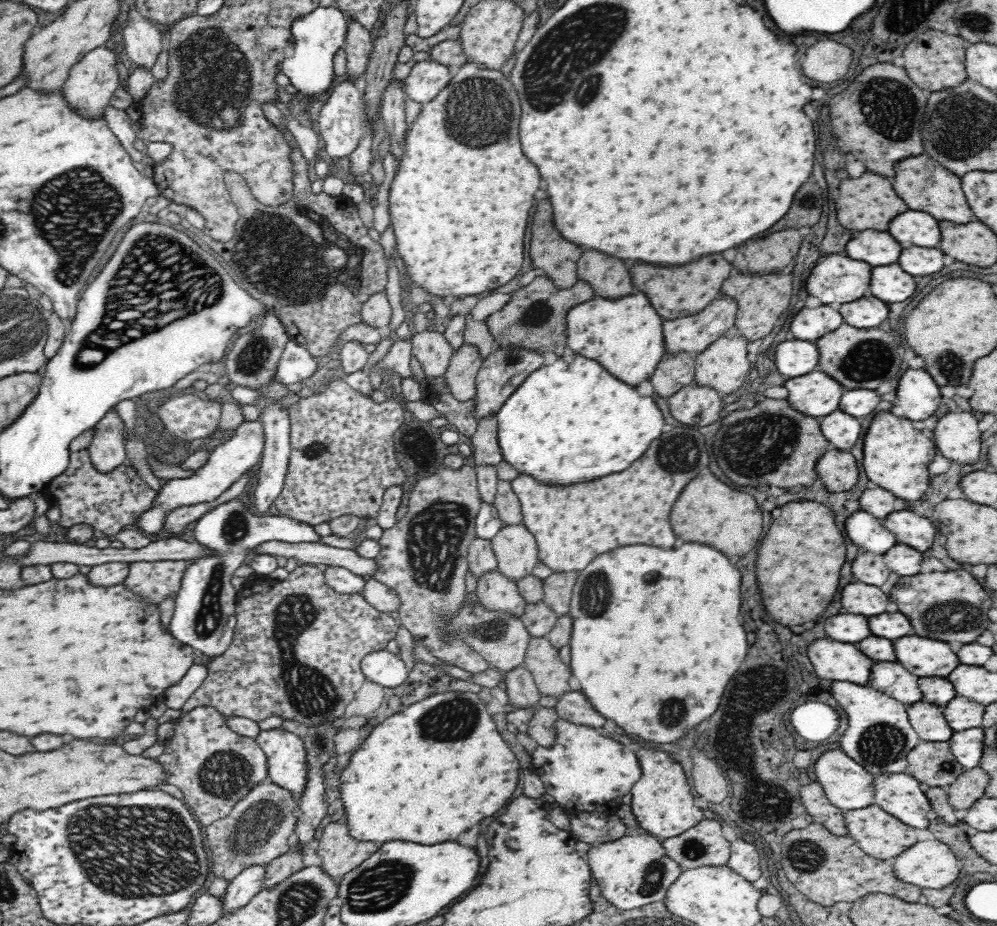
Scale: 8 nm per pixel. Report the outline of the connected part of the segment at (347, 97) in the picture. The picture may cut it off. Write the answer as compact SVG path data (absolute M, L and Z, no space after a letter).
M345 81L334 86L332 93L328 96L326 104L322 106L319 113L318 126L320 136L325 144L325 151L332 159L341 159L352 154L364 138L363 131L363 96L360 90L354 86L354 82Z

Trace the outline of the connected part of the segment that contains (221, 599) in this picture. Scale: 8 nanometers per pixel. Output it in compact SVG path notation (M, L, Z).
M228 501L219 504L217 509L208 511L196 524L196 541L211 550L216 557L202 557L189 562L181 580L180 592L175 598L175 608L169 626L176 640L200 650L207 657L207 664L194 664L186 674L172 686L164 690L162 700L170 710L181 710L182 705L201 687L208 676L210 664L228 650L233 640L233 630L237 624L235 606L239 592L232 585L234 570L242 566L244 558L258 544L280 541L292 544L316 542L320 540L314 528L273 511L270 516L255 516L247 511L247 501Z

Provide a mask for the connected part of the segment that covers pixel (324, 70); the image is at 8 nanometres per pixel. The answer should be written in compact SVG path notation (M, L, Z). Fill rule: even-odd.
M322 5L304 16L298 16L292 22L294 45L291 54L282 60L281 70L296 88L296 96L302 106L305 107L311 99L322 96L332 86L335 77L333 58L344 47L348 23L342 11Z

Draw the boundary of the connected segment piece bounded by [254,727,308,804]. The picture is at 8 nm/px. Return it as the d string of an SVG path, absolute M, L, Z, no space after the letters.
M282 727L260 731L254 738L265 752L268 765L267 779L292 793L299 804L308 782L307 752L304 741Z

